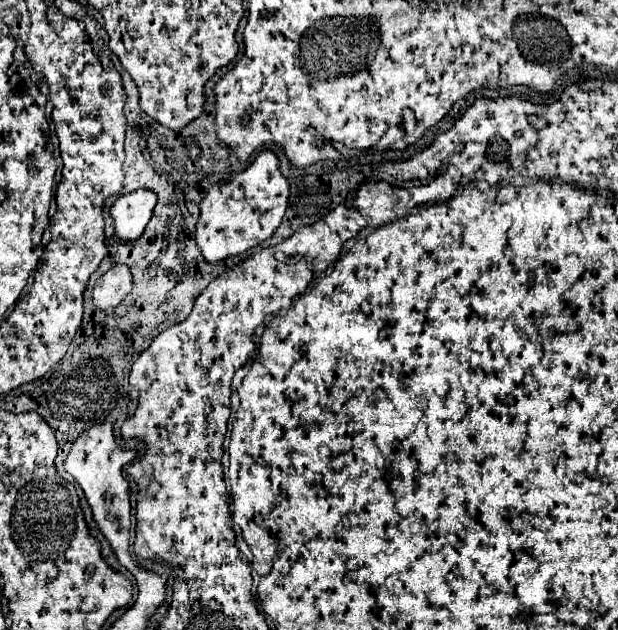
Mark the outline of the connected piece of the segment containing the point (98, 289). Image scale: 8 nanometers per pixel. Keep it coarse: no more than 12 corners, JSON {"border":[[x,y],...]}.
{"border":[[113,265],[93,287],[99,311],[111,311],[131,291],[127,265]]}

